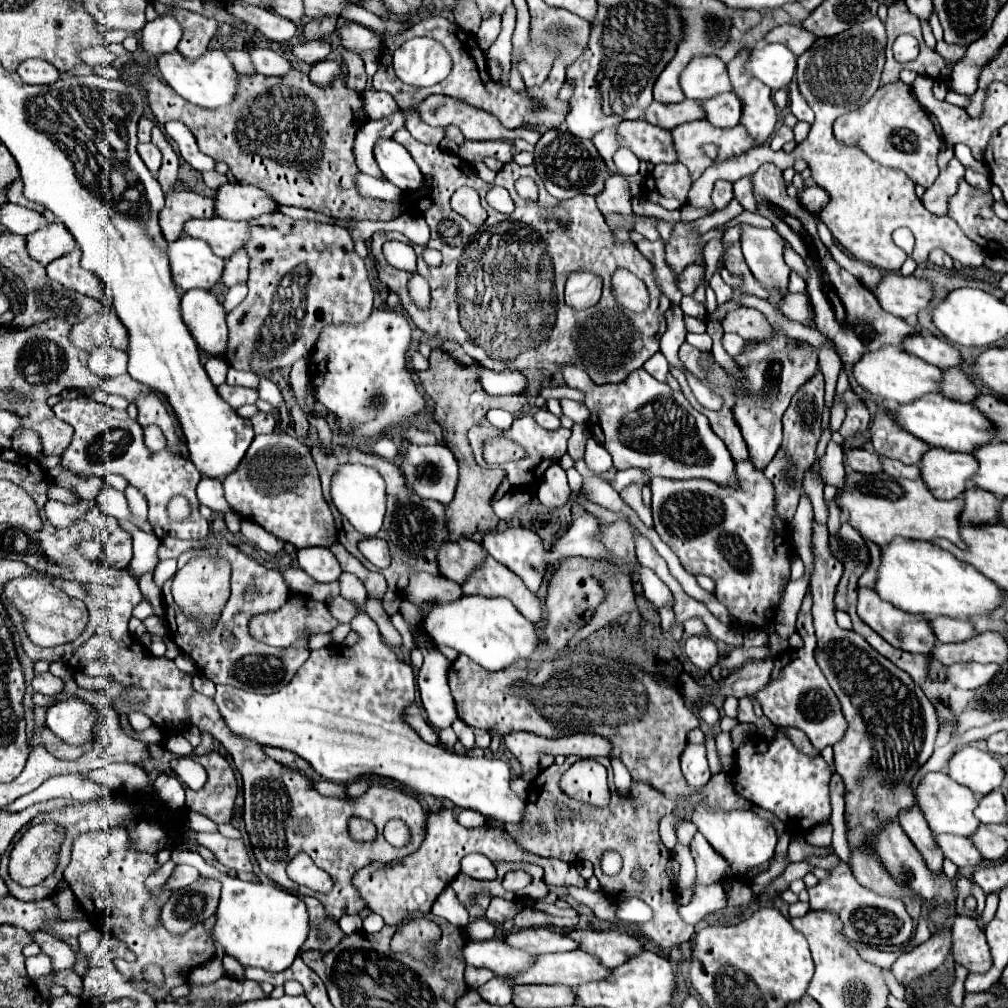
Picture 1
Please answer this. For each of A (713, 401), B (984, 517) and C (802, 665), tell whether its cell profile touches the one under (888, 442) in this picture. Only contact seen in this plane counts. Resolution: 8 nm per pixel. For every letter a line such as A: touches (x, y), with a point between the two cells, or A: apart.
A: apart
B: apart
C: apart

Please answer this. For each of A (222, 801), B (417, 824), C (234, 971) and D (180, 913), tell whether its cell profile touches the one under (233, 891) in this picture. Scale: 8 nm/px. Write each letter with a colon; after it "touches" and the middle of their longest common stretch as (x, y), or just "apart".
A: apart
B: touches (288, 891)
C: touches (234, 959)
D: touches (220, 890)

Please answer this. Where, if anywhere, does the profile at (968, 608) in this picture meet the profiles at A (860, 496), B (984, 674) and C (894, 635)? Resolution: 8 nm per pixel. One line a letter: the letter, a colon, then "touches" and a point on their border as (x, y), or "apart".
A: touches (906, 537)
B: apart
C: touches (898, 607)

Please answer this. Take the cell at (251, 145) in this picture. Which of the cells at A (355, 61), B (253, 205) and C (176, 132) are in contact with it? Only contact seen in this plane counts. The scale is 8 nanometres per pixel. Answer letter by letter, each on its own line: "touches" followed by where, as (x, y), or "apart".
A: touches (349, 84)
B: touches (260, 189)
C: touches (194, 137)

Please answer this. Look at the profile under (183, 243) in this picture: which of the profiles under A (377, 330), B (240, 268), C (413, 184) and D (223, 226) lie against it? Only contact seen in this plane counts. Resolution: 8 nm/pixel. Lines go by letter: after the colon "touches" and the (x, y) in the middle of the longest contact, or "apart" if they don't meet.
A: apart
B: touches (222, 270)
C: apart
D: touches (206, 243)

